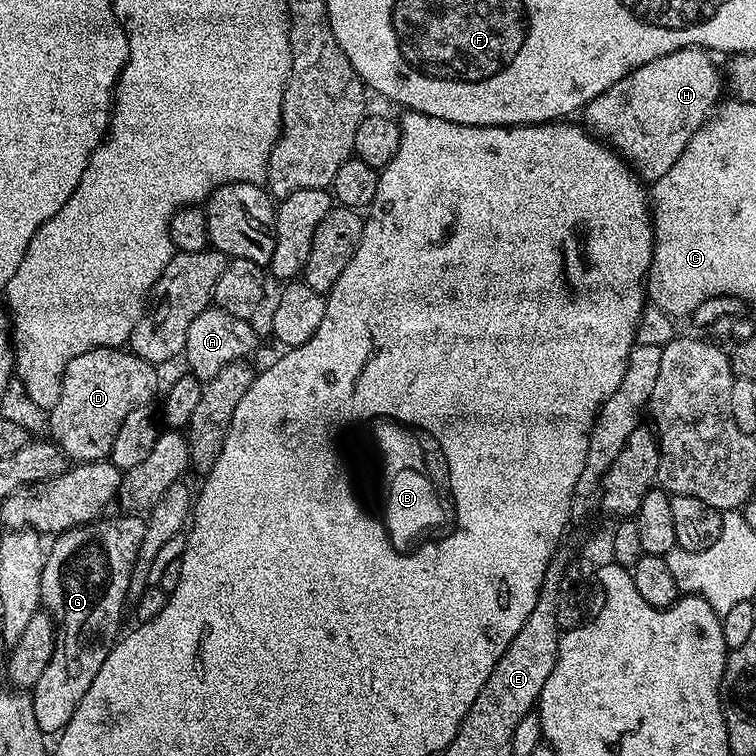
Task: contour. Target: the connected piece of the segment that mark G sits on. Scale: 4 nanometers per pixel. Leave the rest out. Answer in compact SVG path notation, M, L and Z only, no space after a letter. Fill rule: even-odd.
M140 514L119 515L112 516L109 520L100 518L91 524L82 524L78 528L71 528L68 532L59 533L44 557L42 604L51 612L58 631L56 649L50 658L50 666L46 666L42 678L38 678L36 687L31 689L30 695L38 730L42 730L45 734L63 732L70 718L74 718L74 710L78 702L82 702L82 694L90 690L90 682L94 682L98 670L102 670L102 662L106 662L112 645L121 635L120 615L124 612L124 600L129 599L128 587L134 562L144 541L145 517Z

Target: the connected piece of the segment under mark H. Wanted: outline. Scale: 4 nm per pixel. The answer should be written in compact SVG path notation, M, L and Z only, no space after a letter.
M683 48L626 73L582 109L587 131L617 149L641 181L662 178L721 99L722 72L711 58L703 48Z

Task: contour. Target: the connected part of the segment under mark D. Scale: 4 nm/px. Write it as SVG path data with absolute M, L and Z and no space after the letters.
M123 347L95 348L86 350L86 354L78 354L78 358L74 358L74 362L70 362L70 366L66 366L64 371L62 394L58 394L58 406L54 406L47 413L48 424L52 427L51 439L64 451L69 461L109 459L114 446L114 434L118 434L118 426L126 422L126 414L149 403L148 399L156 388L156 372L158 372L157 365Z

